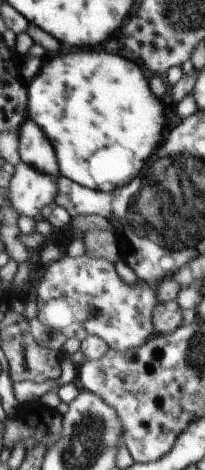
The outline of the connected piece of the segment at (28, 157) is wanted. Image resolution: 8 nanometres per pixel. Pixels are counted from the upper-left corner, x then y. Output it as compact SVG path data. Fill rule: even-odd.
M29 119L18 132L21 161L42 173L59 175L57 153L45 131L34 120Z

